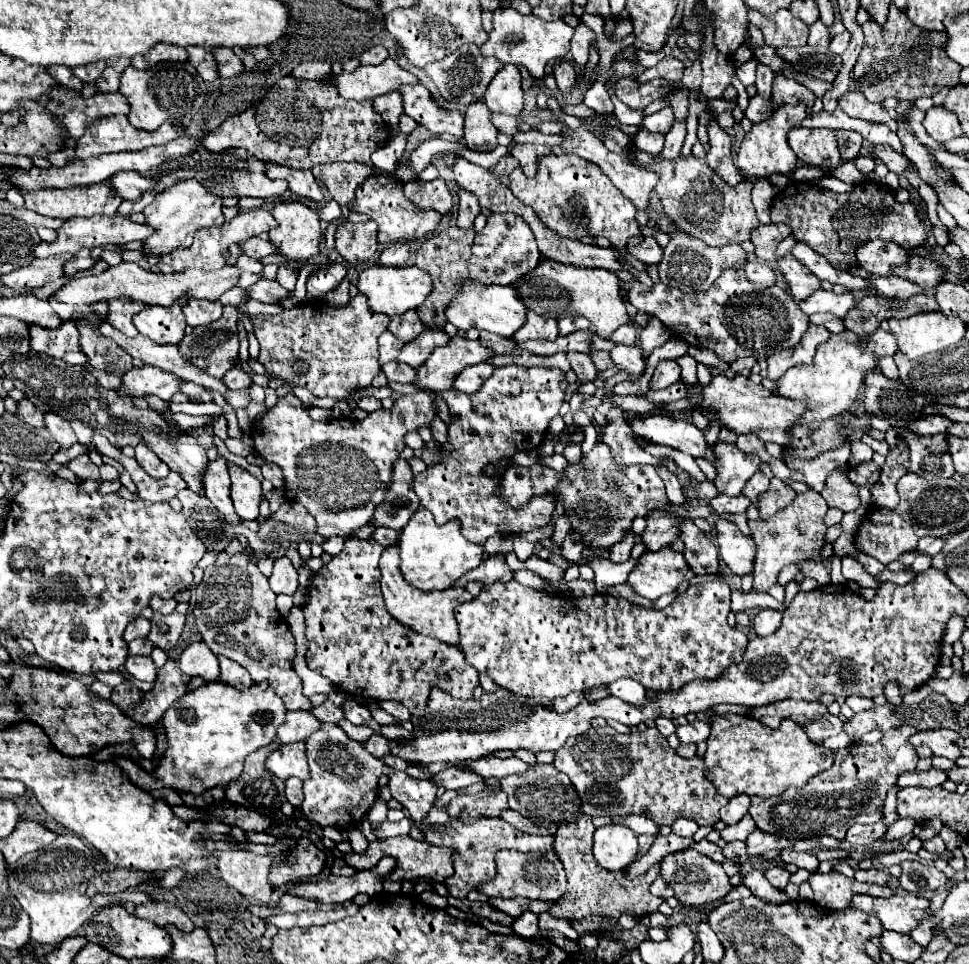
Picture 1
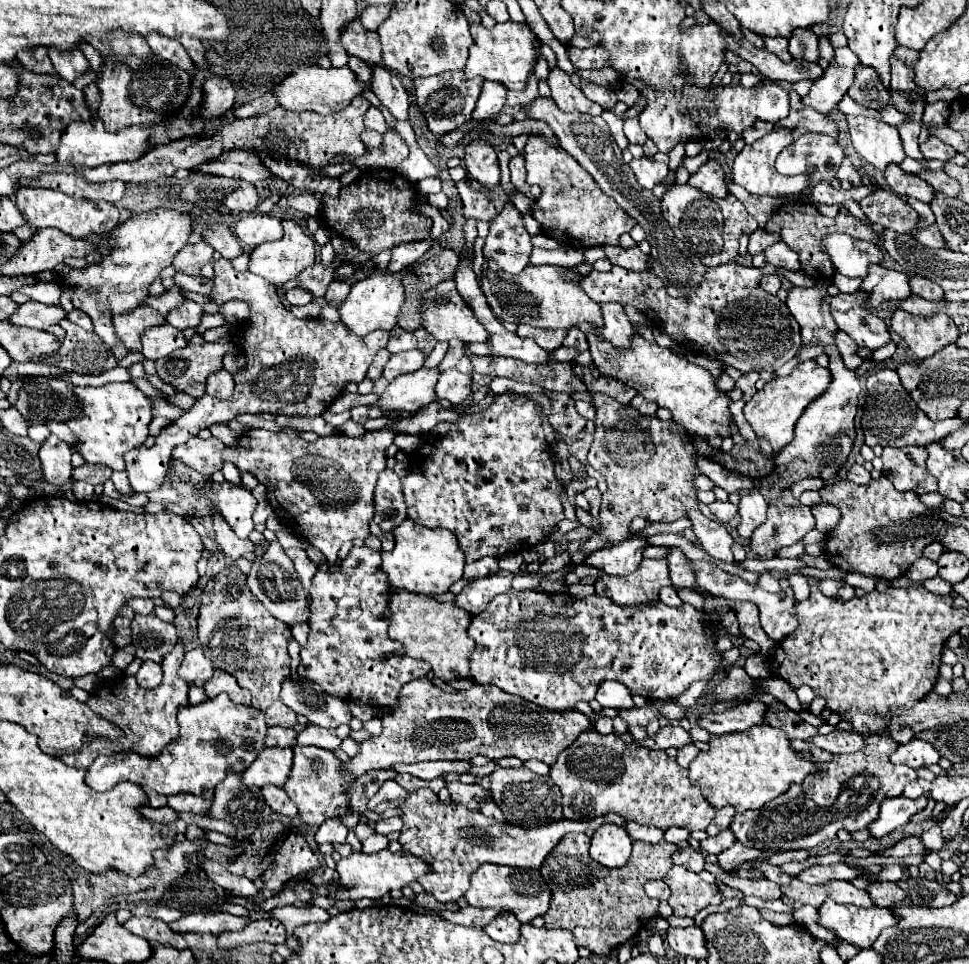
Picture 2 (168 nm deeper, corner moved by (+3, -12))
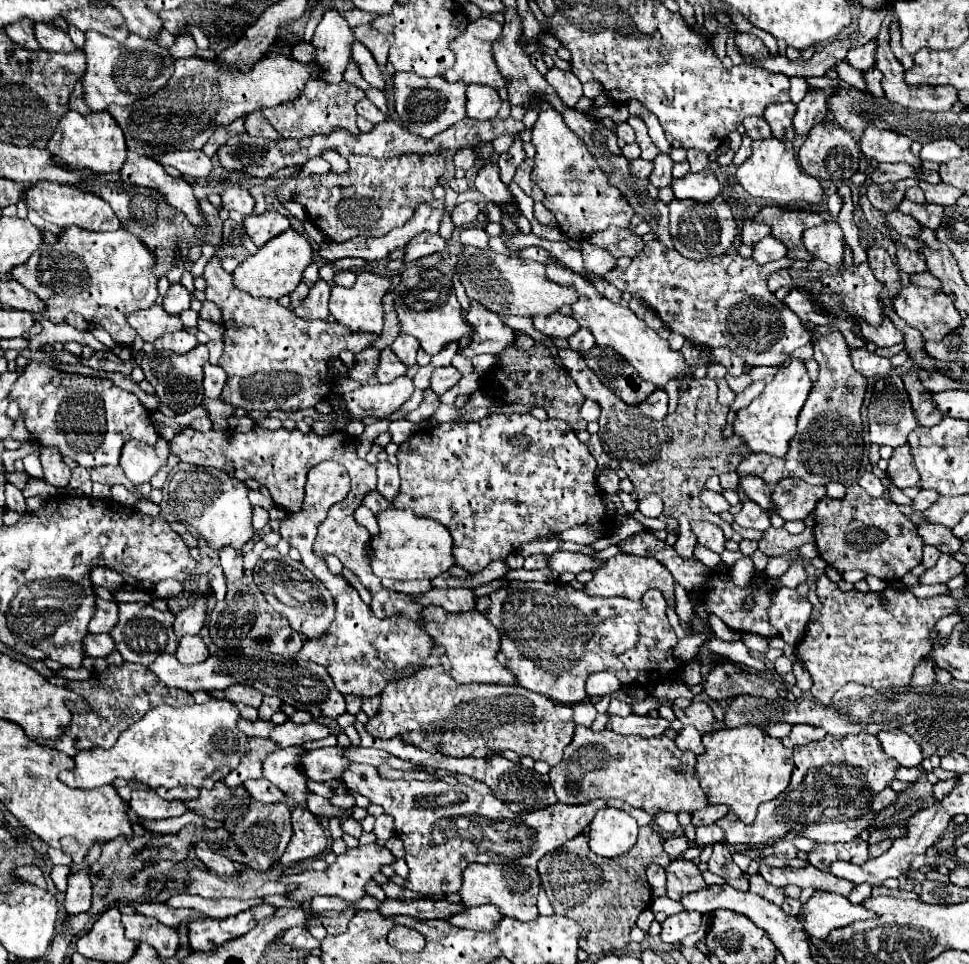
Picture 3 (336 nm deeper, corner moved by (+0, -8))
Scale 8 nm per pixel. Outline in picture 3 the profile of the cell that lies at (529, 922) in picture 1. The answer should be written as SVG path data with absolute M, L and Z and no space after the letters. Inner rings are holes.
M492 905L470 907L460 915L448 917L448 921L452 925L472 929L472 931L492 931L492 927L496 927L496 923L500 923L500 919L504 919L504 915L500 915L500 909L492 907Z

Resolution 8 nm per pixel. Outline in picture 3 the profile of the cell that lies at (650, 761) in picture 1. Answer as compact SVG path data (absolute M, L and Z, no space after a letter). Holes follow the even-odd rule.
M576 727L572 743L564 749L562 761L550 769L550 783L560 803L576 805L592 799L622 799L636 809L650 813L692 813L708 805L708 795L696 779L696 755L680 751L668 737L640 739L622 737L614 731Z

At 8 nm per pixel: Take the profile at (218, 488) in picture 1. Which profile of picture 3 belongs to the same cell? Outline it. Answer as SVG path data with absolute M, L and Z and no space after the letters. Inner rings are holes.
M224 547L224 551L220 551L220 565L224 569L224 575L226 575L228 583L232 583L236 579L242 579L242 575L244 575L242 557L236 551L232 551L232 547Z

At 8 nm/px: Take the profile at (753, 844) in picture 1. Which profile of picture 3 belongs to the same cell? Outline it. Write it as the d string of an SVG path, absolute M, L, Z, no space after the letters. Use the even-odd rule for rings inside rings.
M716 843L714 845L714 853L708 861L708 869L716 875L720 875L722 879L738 879L742 877L740 867L732 861L732 851L728 845L724 843Z

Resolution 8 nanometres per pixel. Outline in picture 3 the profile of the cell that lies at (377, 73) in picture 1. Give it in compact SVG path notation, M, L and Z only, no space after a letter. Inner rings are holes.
M278 53L264 55L248 75L238 73L234 67L216 69L214 63L198 57L178 59L176 71L164 89L126 107L110 105L108 111L118 119L130 151L148 155L148 151L202 149L212 135L212 125L230 125L236 117L248 115L254 109L290 103L304 93L308 81L318 81L322 73L316 63L300 63Z

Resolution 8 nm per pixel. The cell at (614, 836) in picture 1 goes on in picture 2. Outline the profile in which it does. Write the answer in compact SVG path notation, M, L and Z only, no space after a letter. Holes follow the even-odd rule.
M605 823L593 833L589 853L603 867L623 867L631 857L631 837L623 827Z

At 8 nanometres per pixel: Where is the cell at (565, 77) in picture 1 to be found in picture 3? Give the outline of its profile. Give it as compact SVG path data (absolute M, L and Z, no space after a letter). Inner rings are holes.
M552 67L544 77L556 89L564 105L574 107L574 103L582 97L582 83L576 79L572 71L562 71L558 67Z

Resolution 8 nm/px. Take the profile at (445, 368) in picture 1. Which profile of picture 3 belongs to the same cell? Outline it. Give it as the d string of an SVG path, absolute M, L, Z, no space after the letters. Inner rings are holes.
M412 377L394 379L388 385L362 385L356 391L344 395L346 409L352 417L388 417L400 409L414 393Z

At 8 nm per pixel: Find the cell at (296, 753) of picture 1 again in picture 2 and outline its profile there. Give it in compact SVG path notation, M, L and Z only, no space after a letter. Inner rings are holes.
M263 747L257 759L241 773L241 783L247 787L281 785L289 775L293 749L289 747Z

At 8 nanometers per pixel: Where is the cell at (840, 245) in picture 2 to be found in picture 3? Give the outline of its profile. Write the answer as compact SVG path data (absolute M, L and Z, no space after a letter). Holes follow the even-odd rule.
M832 193L826 205L830 213L828 221L818 227L806 229L802 235L802 241L804 241L804 247L810 253L814 253L814 257L826 261L830 267L838 267L844 261L844 233L840 225L836 223L842 199L836 193Z

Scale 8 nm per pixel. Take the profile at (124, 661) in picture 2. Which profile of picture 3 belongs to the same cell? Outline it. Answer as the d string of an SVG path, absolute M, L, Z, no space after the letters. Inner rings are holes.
M92 635L84 639L84 649L90 653L90 657L108 657L112 651L116 651L116 643L112 643L110 635Z

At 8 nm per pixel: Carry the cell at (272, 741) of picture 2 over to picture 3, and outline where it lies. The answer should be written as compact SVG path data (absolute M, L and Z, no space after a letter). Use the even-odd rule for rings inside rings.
M246 719L240 721L240 729L248 737L264 737L264 739L268 739L270 733L272 733L272 727L276 727L272 721L254 721L254 723L250 723Z

